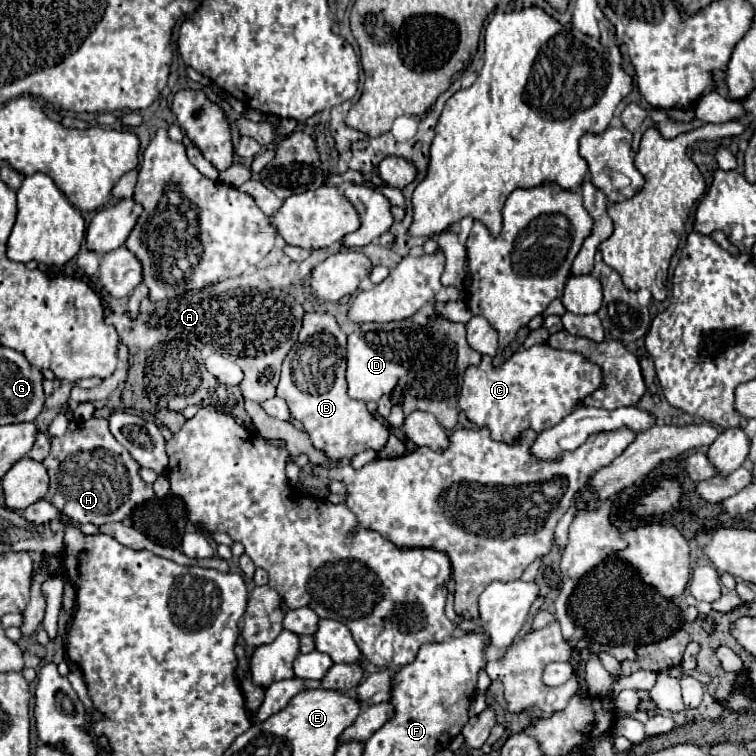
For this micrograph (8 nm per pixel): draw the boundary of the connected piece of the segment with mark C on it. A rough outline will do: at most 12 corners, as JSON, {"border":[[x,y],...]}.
{"border":[[542,343],[468,367],[458,407],[492,439],[554,427],[602,387]]}

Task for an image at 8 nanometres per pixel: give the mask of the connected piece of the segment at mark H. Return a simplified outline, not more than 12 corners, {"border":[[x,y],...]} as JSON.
{"border":[[108,419],[72,421],[42,465],[78,525],[154,499]]}

